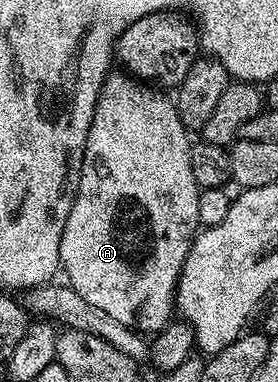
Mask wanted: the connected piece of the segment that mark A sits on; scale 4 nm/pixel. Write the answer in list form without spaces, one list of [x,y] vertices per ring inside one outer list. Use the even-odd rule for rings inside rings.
[[[126,73],[118,74],[108,74],[103,80],[103,88],[95,106],[89,137],[85,141],[85,149],[83,150],[79,189],[73,205],[69,209],[65,229],[61,233],[59,262],[62,274],[67,274],[66,282],[77,293],[81,293],[81,297],[85,297],[85,301],[89,301],[89,305],[97,305],[97,309],[109,313],[109,317],[113,317],[113,321],[121,321],[121,325],[133,327],[140,333],[154,333],[161,330],[173,315],[175,287],[179,284],[179,274],[185,265],[185,257],[191,248],[191,240],[195,238],[201,227],[197,217],[197,201],[199,200],[201,189],[193,177],[193,165],[191,164],[193,139],[189,134],[189,130],[181,121],[176,107],[176,100],[166,90],[154,85],[148,85],[146,82]]]

